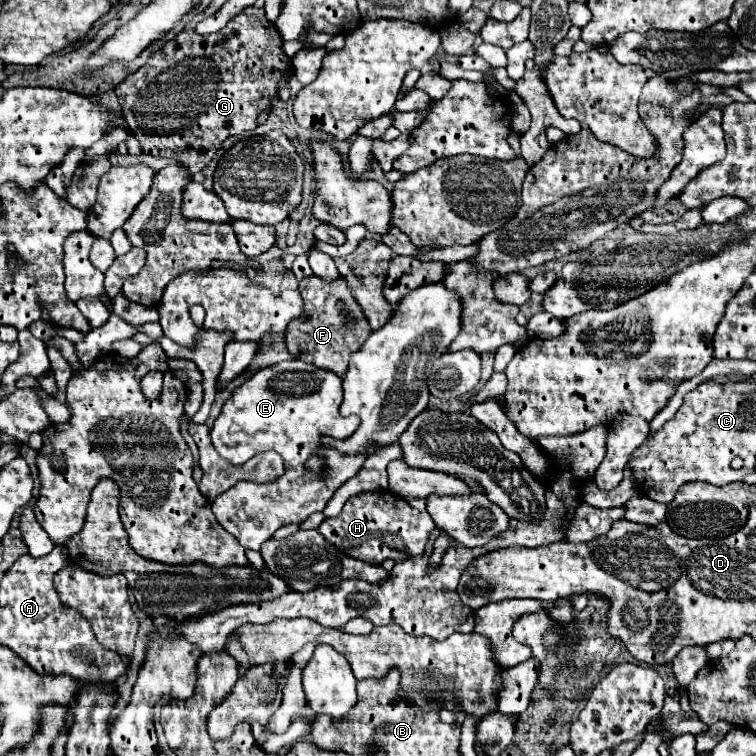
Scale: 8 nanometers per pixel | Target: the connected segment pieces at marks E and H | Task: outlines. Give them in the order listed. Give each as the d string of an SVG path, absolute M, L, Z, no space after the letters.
M289 359L259 369L225 401L211 429L215 451L231 465L243 465L253 455L267 449L277 451L285 461L285 473L277 481L269 485L243 481L211 501L211 509L221 527L237 537L245 549L259 549L279 527L301 523L311 513L323 511L333 493L361 469L365 461L363 455L345 457L337 451L323 451L327 457L327 471L337 471L337 477L325 477L319 481L317 475L305 471L305 459L323 449L319 443L321 435L347 439L359 427L357 417L339 415L341 397L343 389L337 375L311 363Z
M371 491L349 497L343 511L333 519L325 519L317 531L347 557L381 565L385 559L405 561L423 555L433 529L435 523L427 511L413 509L405 499L399 499L391 491Z

